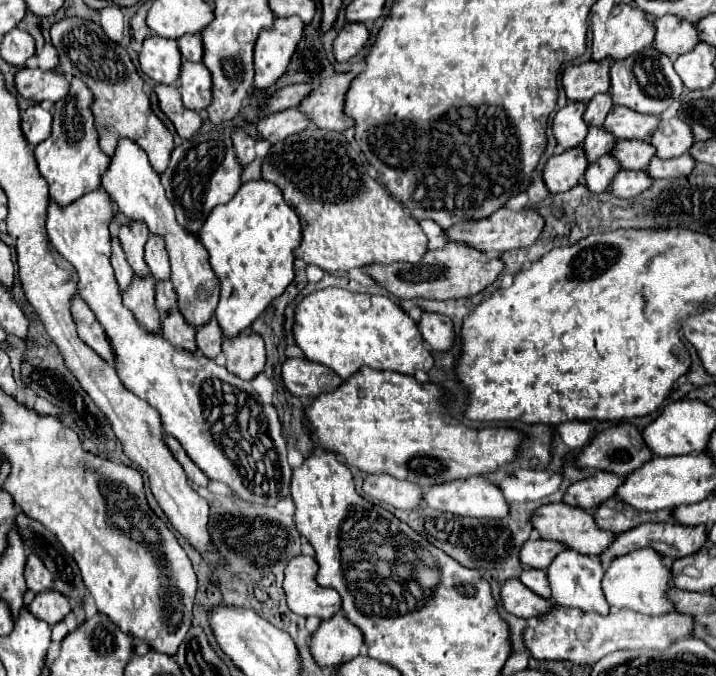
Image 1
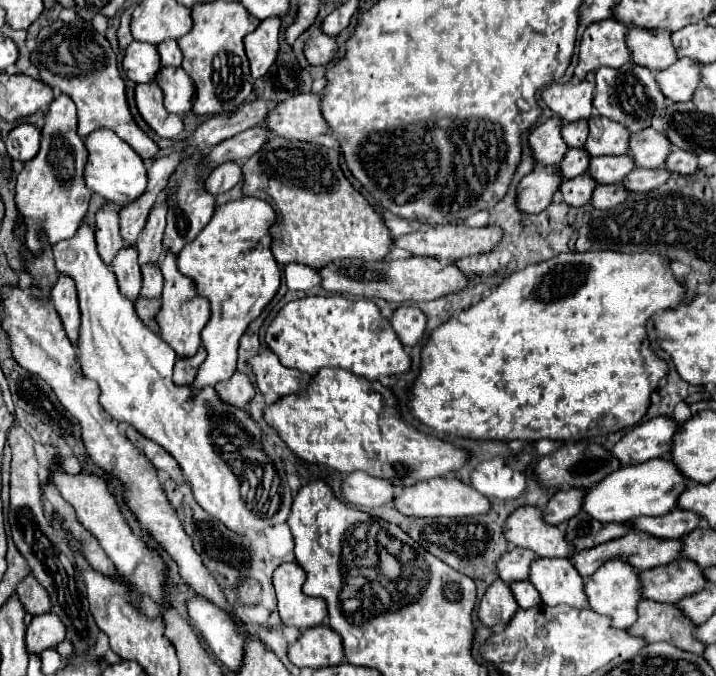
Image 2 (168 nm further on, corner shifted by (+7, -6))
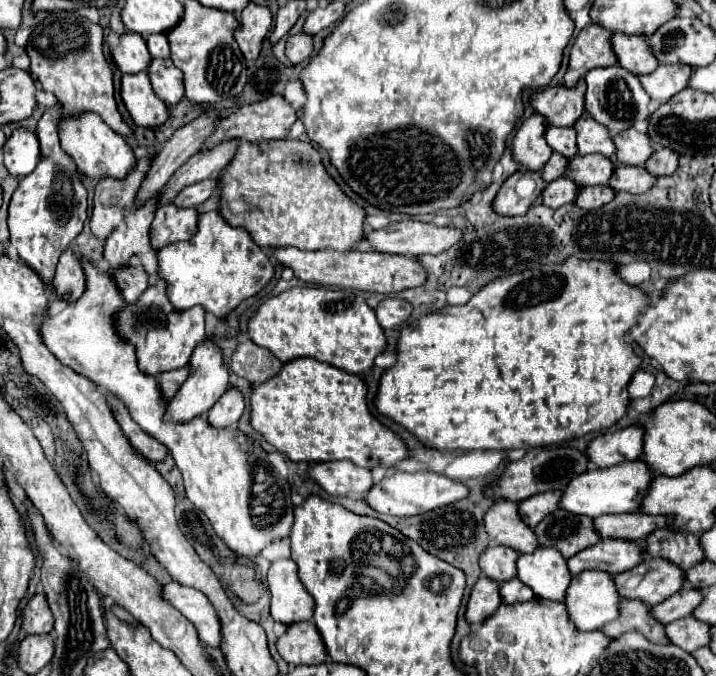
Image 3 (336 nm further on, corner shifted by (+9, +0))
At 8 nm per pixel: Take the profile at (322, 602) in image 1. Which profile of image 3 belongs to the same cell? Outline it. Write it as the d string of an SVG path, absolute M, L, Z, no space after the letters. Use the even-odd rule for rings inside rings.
M279 559L271 563L267 573L271 591L271 615L285 625L313 619L315 601L297 577L297 565L293 559Z

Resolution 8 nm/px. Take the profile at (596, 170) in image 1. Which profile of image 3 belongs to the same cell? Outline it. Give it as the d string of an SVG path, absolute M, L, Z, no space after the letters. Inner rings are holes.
M559 177L555 181L551 181L545 189L543 189L543 203L547 207L563 207L569 205L577 199L579 187L575 187L575 183L569 177Z

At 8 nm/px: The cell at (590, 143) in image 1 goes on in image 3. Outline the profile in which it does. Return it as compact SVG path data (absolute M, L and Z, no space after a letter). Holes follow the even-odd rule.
M553 153L551 155L551 159L547 161L547 165L543 167L543 179L549 183L549 181L555 181L555 179L559 179L559 177L563 177L565 175L565 171L567 171L567 159L563 157L563 155L557 155L557 153Z

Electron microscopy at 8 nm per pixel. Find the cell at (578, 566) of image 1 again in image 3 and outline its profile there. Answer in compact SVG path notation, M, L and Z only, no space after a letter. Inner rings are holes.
M541 547L533 553L519 555L517 577L529 585L535 595L551 601L563 601L571 583L567 561L551 547Z

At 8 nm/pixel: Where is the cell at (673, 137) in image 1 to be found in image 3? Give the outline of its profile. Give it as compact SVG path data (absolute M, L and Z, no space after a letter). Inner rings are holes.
M627 129L617 135L613 135L615 147L617 147L617 161L627 165L645 165L651 153L655 151L651 145L651 139L647 133L641 133L637 129Z

